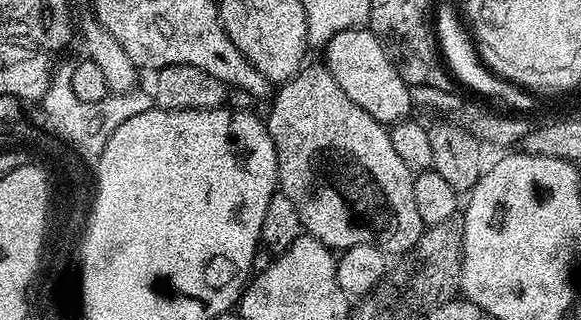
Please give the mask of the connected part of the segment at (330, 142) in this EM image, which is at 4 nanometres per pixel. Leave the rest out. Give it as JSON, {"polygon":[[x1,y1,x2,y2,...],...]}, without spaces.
{"polygon":[[321,63,318,64,312,65,311,68,310,65,303,67,297,76,286,81,273,93,274,105,270,108,270,117,265,117,264,120,278,155,278,188,284,194,288,194,288,198,292,198,292,203,296,206,296,214,300,214,303,229,309,235,315,236,320,242,327,244,331,250,345,250,352,246,371,244,381,248,387,254,393,254,393,252,409,253,410,249,418,245,418,239,421,238,424,231,420,213,416,210,416,199,413,193,415,173,411,172,408,166,404,166,400,154,396,154,387,125,372,118,372,114,368,114,368,110,360,110,360,106,356,106,356,102,352,102,352,98,348,98,348,94,344,94,344,90,340,90,340,82,336,82,330,69]]}

